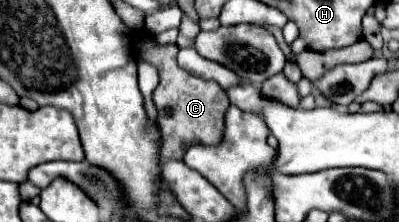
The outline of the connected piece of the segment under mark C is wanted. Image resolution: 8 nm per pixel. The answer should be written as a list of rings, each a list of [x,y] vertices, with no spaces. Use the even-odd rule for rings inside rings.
[[[132,30],[130,32],[130,44],[132,54],[136,62],[148,62],[158,70],[160,82],[154,90],[154,104],[158,108],[156,126],[162,134],[160,144],[160,158],[176,158],[182,160],[184,150],[190,144],[216,144],[222,138],[224,132],[224,114],[230,106],[228,96],[216,82],[208,82],[202,78],[196,78],[182,70],[176,62],[178,46],[176,44],[158,44],[156,38],[148,30]]]

